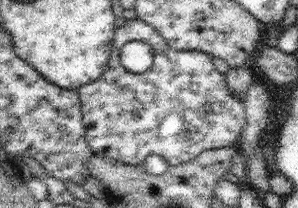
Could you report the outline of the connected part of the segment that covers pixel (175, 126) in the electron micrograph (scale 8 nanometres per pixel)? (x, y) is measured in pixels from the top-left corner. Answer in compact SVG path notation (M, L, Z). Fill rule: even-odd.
M139 17L138 19L122 21L120 27L117 29L115 46L113 49L113 59L109 71L100 79L94 81L94 83L82 86L80 93L84 106L86 127L88 129L87 137L89 138L90 145L93 145L95 153L112 159L124 160L130 165L145 165L146 160L154 154L164 155L164 157L170 161L170 165L172 166L188 164L189 161L198 159L198 157L200 157L205 151L239 145L242 142L244 131L246 131L246 127L248 127L246 102L243 101L241 97L235 95L235 91L233 91L232 86L230 86L230 82L228 81L228 73L224 74L218 69L218 67L216 67L214 56L200 50L179 50L174 48L157 27L147 23L144 19L140 19ZM138 40L152 44L154 50L156 50L154 67L152 67L150 71L146 71L146 73L132 73L132 71L130 71L130 69L128 69L121 61L121 51L124 49L124 46L131 41Z

